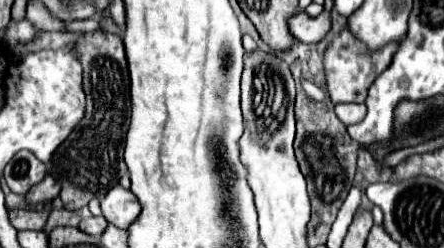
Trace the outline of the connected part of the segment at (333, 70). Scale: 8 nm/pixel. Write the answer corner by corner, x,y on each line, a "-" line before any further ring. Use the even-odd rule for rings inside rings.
343,26
341,32
333,38
331,44
327,44
325,52
323,52
323,66
325,66
325,82
327,82
327,92
331,96
333,104
343,104
343,102
365,102
369,86
375,82
375,78
385,72
395,56
395,52
399,50
403,38
393,40
393,44
389,42
387,46
379,48
379,50
369,50
365,44
361,44
361,40
347,28

